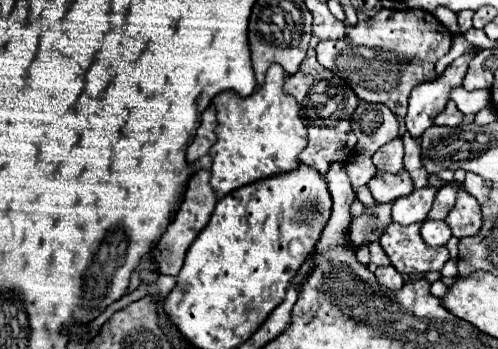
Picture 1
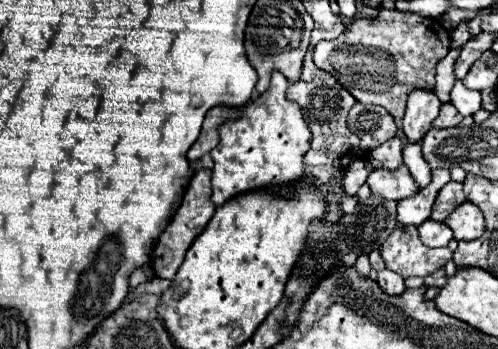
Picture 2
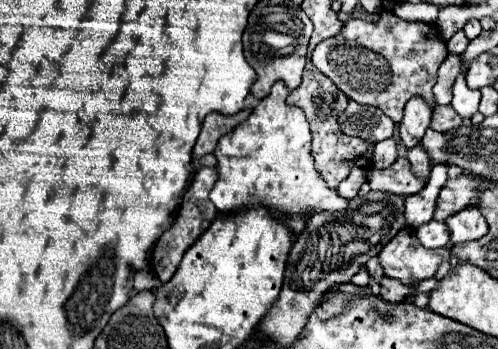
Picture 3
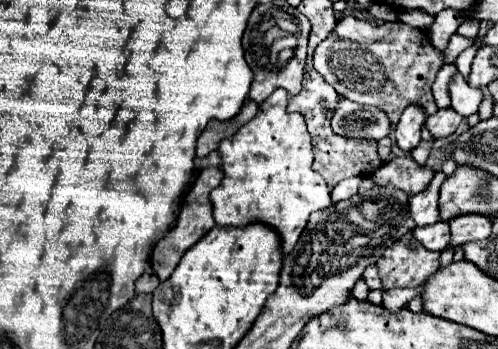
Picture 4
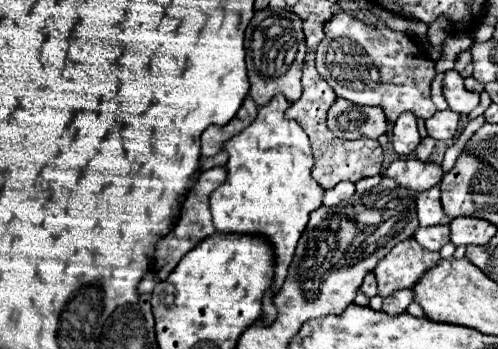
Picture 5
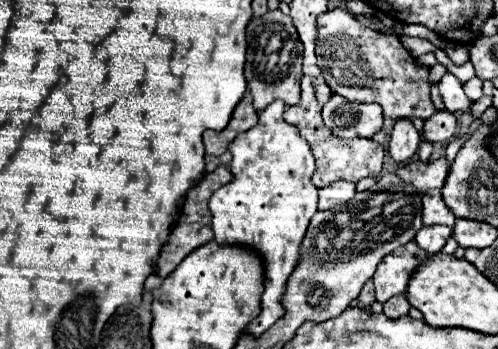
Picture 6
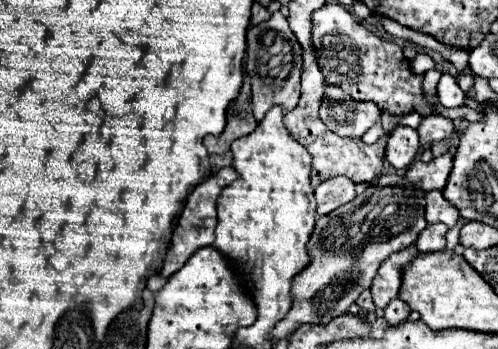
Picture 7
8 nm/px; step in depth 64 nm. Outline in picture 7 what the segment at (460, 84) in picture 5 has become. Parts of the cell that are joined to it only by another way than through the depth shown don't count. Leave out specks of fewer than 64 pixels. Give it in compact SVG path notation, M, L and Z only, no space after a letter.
M444 74L440 78L438 96L440 96L440 104L446 108L456 108L456 106L466 104L466 94L460 90L460 86L452 74Z

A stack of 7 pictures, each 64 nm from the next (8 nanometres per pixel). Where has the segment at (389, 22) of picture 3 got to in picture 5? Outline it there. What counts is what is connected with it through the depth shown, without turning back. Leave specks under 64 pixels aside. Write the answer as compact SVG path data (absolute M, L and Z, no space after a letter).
M342 10L336 12L332 20L328 22L326 36L318 44L318 50L316 50L316 70L334 88L336 96L350 100L354 104L360 104L360 106L380 106L390 122L396 122L398 116L404 112L416 112L416 116L422 120L434 116L436 106L430 100L430 84L436 76L434 66L436 62L428 58L426 50L422 48L422 44L414 40L412 34L396 32L390 28L368 26Z

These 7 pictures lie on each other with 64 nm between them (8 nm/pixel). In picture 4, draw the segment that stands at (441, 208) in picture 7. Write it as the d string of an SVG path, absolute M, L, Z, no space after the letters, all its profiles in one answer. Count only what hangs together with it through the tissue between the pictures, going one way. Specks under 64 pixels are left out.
M438 170L426 190L410 196L410 216L416 222L416 226L428 226L428 224L434 224L436 220L440 220L438 192L440 192L440 184L444 182L444 178L446 178L446 174L442 170Z

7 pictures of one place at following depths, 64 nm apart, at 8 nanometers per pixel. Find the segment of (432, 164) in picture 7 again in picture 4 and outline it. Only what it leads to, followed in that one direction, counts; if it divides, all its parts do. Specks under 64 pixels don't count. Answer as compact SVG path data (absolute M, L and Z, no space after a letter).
M396 156L368 178L374 182L374 186L394 186L412 196L422 192L430 184L432 176L434 170L420 168L410 156Z

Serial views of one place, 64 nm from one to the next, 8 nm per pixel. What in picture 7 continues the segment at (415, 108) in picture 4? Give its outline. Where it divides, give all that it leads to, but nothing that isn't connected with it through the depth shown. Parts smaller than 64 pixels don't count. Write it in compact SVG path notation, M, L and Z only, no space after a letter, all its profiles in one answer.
M396 126L388 136L386 158L394 168L408 168L420 148L418 132L410 126Z

